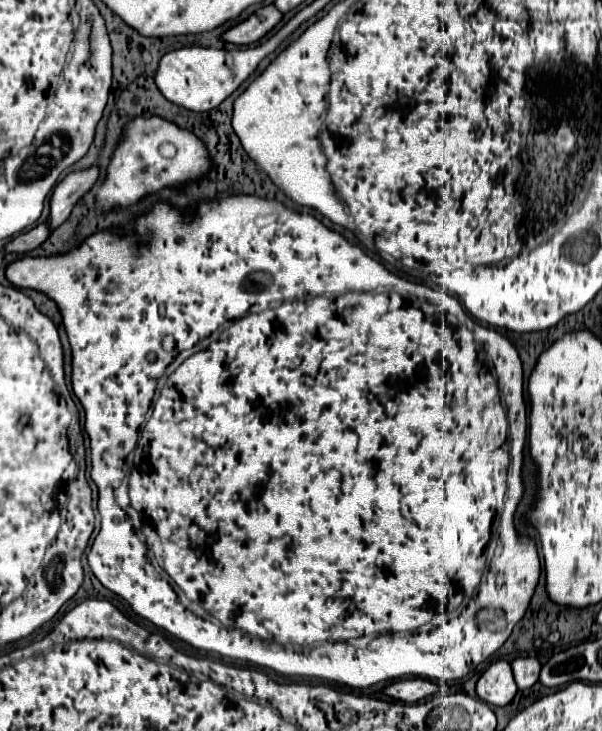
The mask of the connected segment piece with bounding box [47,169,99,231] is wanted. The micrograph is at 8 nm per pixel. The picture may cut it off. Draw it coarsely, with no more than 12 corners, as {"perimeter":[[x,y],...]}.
{"perimeter":[[99,171],[69,173],[49,201],[51,231],[97,181]]}

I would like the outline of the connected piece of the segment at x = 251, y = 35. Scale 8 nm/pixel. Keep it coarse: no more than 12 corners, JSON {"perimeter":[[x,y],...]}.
{"perimeter":[[273,5],[259,7],[245,21],[227,29],[225,43],[249,45],[281,19]]}

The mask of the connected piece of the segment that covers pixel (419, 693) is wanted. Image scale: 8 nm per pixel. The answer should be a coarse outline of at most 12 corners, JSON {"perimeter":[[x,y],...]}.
{"perimeter":[[403,679],[387,685],[383,695],[403,703],[417,703],[439,693],[427,679]]}

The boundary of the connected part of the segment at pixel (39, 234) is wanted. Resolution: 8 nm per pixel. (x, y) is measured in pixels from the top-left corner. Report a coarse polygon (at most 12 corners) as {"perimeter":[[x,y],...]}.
{"perimeter":[[47,225],[17,235],[5,253],[29,253],[47,237]]}

